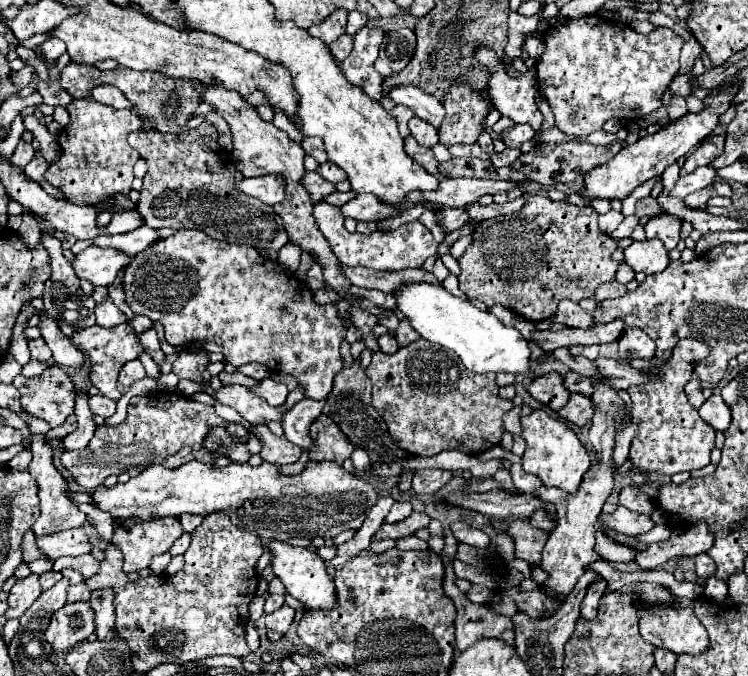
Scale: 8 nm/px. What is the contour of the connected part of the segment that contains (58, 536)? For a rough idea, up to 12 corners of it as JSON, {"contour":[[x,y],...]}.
{"contour":[[82,528],[36,538],[50,560],[90,554],[92,544]]}

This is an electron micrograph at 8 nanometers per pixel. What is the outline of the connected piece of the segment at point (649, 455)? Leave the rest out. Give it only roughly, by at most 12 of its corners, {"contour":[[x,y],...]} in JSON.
{"contour":[[682,338],[630,386],[630,462],[672,476],[710,464],[714,428],[684,386],[710,346]]}

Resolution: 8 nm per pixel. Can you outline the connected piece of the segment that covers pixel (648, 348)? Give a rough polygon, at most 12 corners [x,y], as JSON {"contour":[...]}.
{"contour":[[624,328],[620,358],[652,358],[654,342],[640,328]]}

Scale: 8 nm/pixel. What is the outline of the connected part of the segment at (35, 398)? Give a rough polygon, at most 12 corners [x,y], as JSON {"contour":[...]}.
{"contour":[[56,364],[16,376],[22,410],[60,426],[74,412],[74,384]]}

